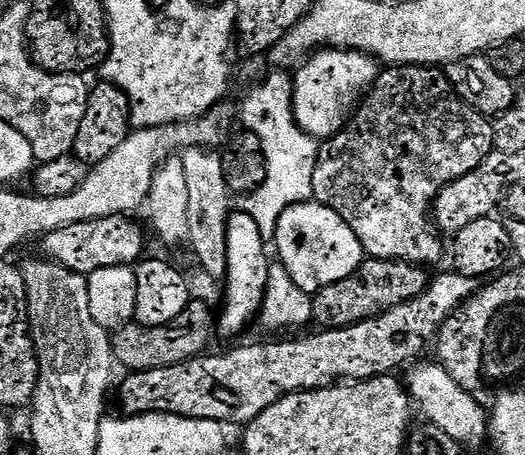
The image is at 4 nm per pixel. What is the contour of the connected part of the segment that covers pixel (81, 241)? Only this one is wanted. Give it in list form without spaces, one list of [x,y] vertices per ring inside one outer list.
[[[122,215],[83,220],[82,223],[69,224],[52,231],[42,237],[39,244],[45,249],[42,250],[44,257],[59,263],[71,272],[79,272],[86,276],[101,268],[132,267],[146,253],[145,234],[132,220],[132,217]]]

